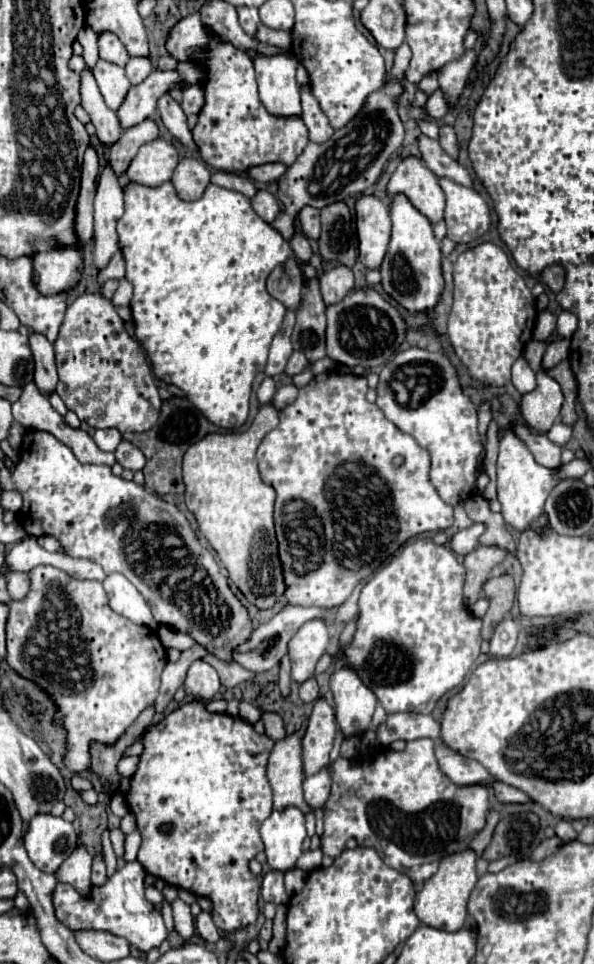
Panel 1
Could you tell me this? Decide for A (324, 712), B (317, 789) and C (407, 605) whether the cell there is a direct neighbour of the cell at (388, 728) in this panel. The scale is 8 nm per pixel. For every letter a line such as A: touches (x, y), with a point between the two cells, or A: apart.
A: apart
B: apart
C: touches (411, 712)

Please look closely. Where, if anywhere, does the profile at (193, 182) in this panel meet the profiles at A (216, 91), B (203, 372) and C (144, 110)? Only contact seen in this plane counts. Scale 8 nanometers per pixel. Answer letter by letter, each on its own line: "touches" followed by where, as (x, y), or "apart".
A: touches (205, 163)
B: touches (182, 198)
C: apart

